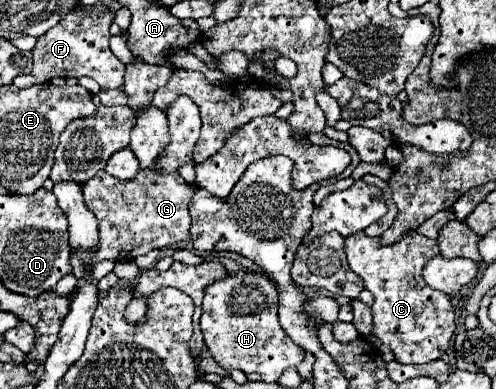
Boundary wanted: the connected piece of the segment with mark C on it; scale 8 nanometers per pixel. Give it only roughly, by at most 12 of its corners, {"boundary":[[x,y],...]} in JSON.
{"boundary":[[346,238],[374,296],[372,336],[396,362],[426,364],[456,330],[422,278],[436,240]]}

